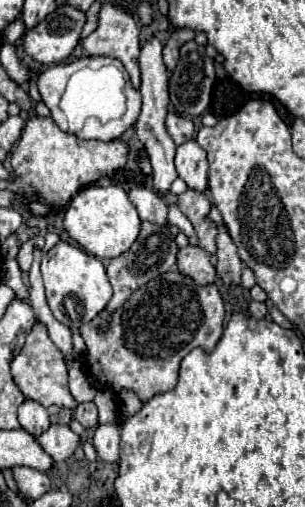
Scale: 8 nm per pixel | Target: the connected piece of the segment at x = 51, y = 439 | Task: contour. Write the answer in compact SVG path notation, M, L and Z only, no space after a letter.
M51 425L39 437L39 443L59 463L69 459L75 453L75 449L81 445L81 439L67 425Z

